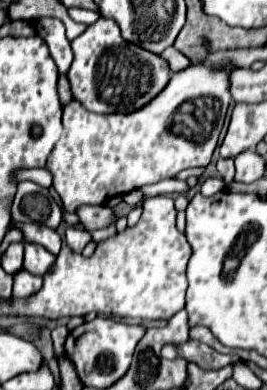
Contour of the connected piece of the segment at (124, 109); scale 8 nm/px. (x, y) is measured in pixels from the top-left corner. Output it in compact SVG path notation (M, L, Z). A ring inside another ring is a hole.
M98 18L78 38L72 40L74 62L68 72L72 96L96 114L130 114L156 98L170 80L168 62L120 36L120 28L110 18Z

